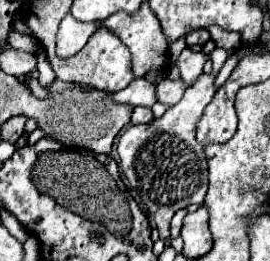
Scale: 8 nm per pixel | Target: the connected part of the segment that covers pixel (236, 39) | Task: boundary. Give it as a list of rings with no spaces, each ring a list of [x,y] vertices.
[[[215,25],[209,27],[209,31],[211,31],[211,39],[215,41],[216,46],[227,49],[227,51],[239,47],[239,43],[241,43],[241,35],[239,33],[223,31],[221,27],[215,27]]]

